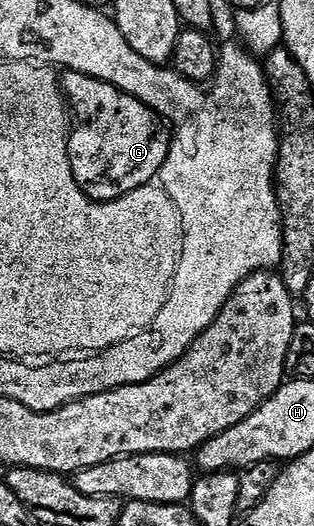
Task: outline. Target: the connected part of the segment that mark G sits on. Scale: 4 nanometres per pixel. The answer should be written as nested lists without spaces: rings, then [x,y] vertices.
[[[65,71],[60,78],[63,97],[71,120],[69,163],[78,186],[94,202],[111,202],[148,183],[162,170],[171,150],[173,133],[154,110],[131,94],[84,73]]]

